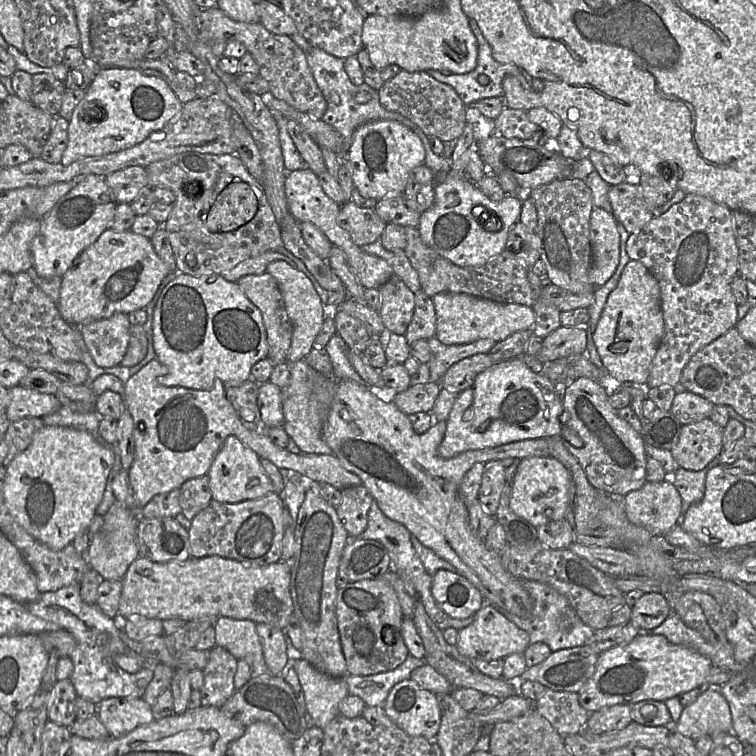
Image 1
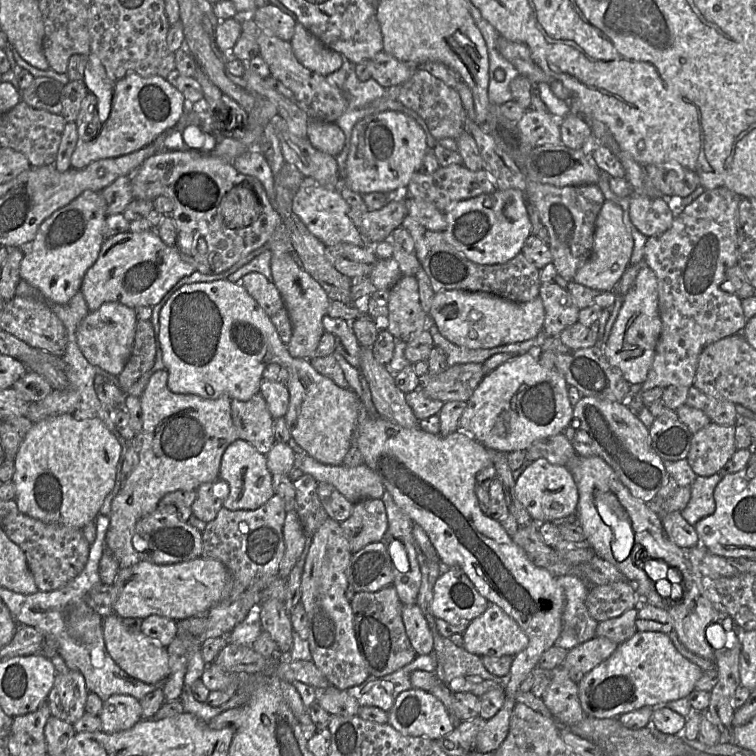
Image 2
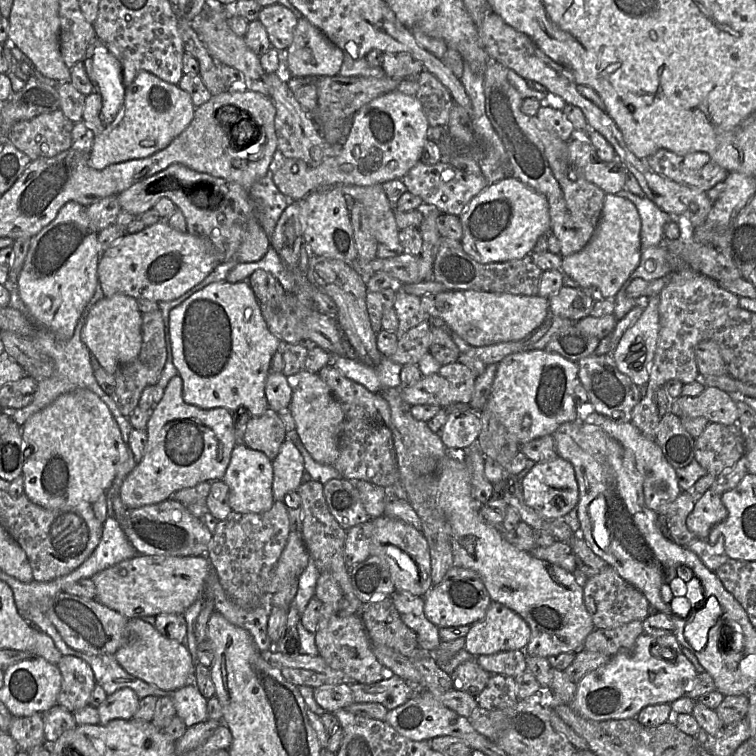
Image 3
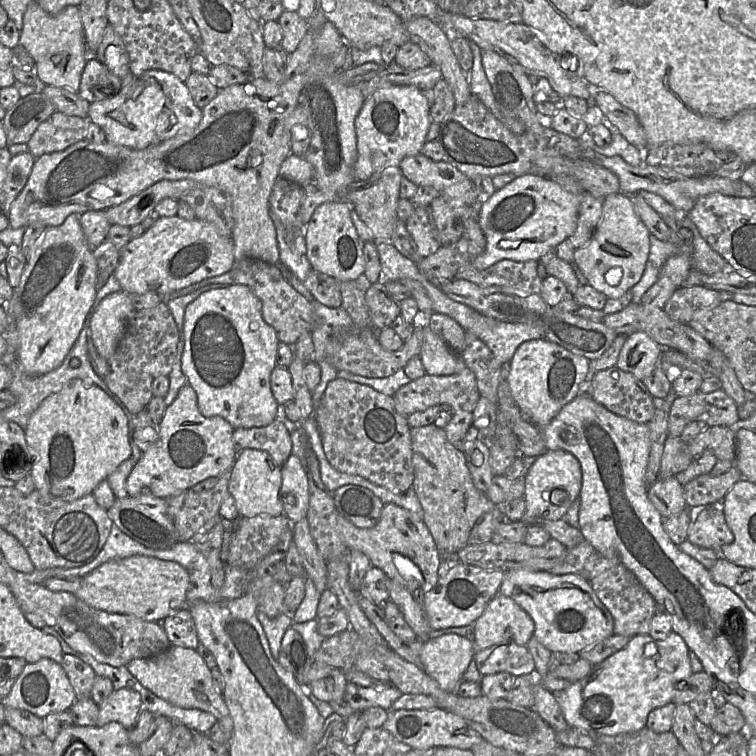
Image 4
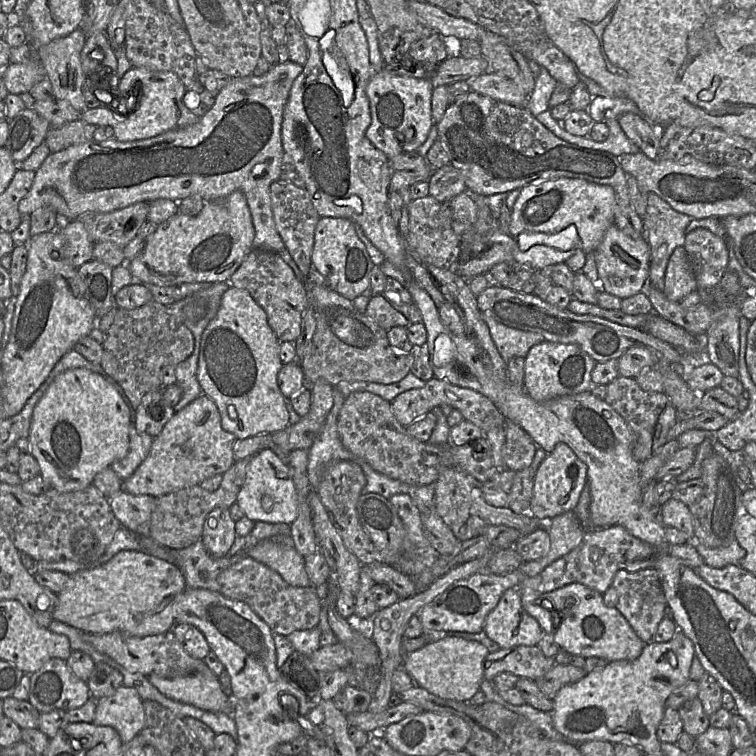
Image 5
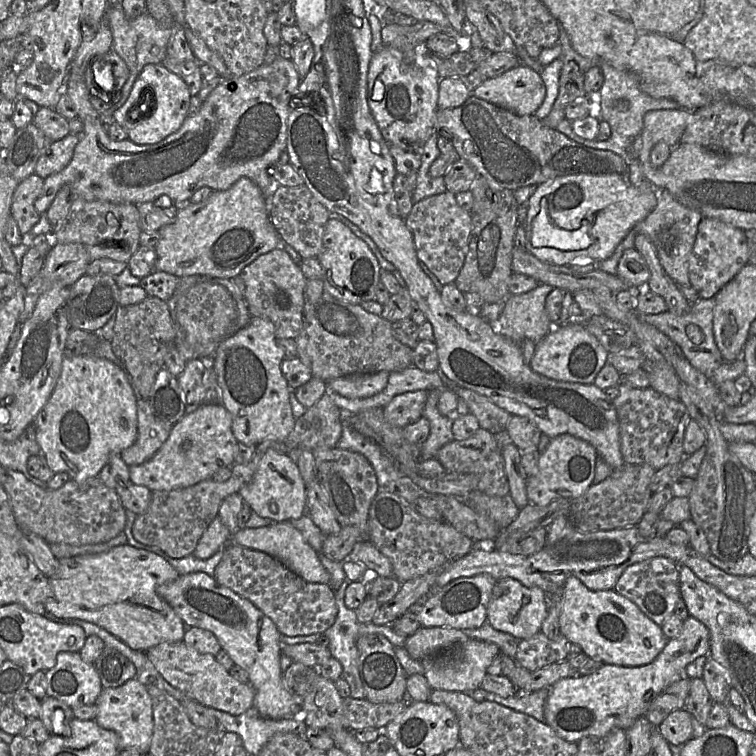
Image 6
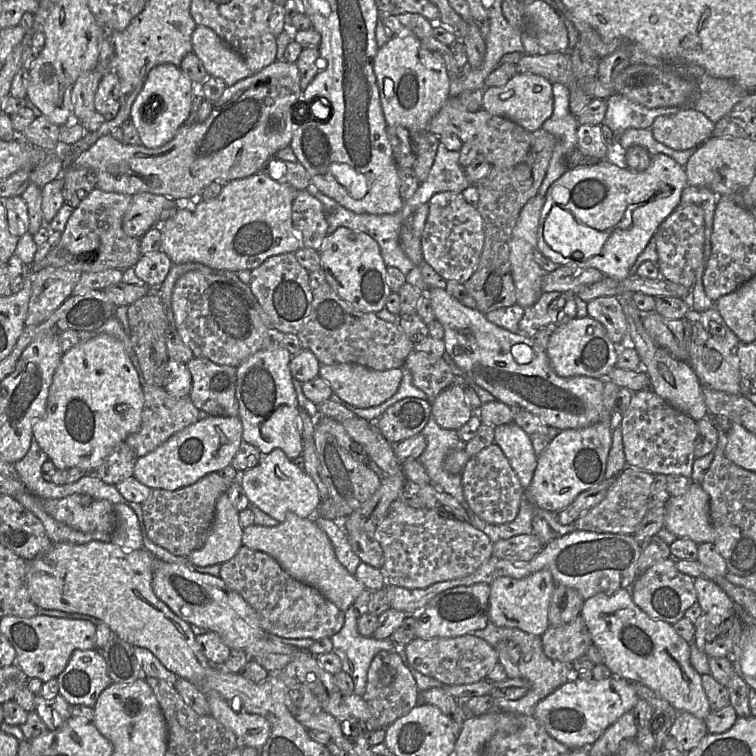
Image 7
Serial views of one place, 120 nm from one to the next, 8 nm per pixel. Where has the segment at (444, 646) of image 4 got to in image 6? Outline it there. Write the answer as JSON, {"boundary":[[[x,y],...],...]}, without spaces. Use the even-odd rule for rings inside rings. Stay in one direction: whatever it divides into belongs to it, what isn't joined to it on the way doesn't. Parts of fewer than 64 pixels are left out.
{"boundary":[[[470,639],[456,653],[431,657],[421,661],[423,676],[433,690],[471,693],[478,689],[494,658],[500,654],[497,645],[477,639]]]}

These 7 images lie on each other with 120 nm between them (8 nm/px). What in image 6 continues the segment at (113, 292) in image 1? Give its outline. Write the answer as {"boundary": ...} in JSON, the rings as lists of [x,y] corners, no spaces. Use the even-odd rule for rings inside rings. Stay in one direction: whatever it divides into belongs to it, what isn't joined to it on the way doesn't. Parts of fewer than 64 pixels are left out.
{"boundary":[[[240,178],[226,190],[213,191],[203,202],[185,203],[179,208],[175,220],[159,231],[154,271],[178,277],[209,275],[233,279],[260,255],[283,248],[271,222],[269,201],[249,178]]]}

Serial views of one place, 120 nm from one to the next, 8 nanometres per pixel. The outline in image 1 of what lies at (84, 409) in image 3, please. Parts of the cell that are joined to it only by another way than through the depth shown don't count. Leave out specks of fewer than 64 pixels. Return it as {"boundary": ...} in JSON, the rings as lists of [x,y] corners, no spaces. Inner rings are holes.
{"boundary":[[[44,426],[37,431],[28,448],[19,452],[6,468],[4,501],[14,520],[33,538],[54,551],[73,543],[79,533],[88,530],[97,514],[106,489],[107,479],[115,462],[109,444],[100,444],[85,430]]]}

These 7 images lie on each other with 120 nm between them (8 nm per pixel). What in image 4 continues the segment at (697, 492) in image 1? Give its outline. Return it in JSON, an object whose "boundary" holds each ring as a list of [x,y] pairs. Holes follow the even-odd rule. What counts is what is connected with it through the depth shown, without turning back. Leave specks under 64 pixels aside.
{"boundary":[[[722,501],[691,509],[694,518],[687,538],[691,543],[720,553],[722,546],[734,541],[734,535],[726,523]]]}

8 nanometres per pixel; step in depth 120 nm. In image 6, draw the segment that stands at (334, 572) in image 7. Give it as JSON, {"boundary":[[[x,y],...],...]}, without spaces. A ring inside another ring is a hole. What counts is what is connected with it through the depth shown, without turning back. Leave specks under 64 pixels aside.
{"boundary":[[[276,522],[261,528],[241,528],[232,535],[228,545],[243,546],[267,553],[278,559],[290,571],[309,583],[329,584],[331,576],[322,565],[319,554],[305,540],[291,522]]]}

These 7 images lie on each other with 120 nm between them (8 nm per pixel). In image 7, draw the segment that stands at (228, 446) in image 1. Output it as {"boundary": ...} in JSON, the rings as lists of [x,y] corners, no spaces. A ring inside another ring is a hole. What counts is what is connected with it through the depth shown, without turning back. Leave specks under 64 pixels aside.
{"boundary":[[[274,449],[263,455],[261,461],[238,477],[251,504],[280,523],[289,516],[311,517],[321,504],[317,485],[312,478],[292,461],[281,449]]]}

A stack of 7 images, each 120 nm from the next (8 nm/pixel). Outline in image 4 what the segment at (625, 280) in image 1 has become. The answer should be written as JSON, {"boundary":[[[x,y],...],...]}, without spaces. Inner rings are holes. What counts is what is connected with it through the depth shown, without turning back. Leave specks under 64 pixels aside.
{"boundary":[[[645,332],[630,334],[619,353],[617,366],[643,380],[651,371],[659,366],[663,348]]]}

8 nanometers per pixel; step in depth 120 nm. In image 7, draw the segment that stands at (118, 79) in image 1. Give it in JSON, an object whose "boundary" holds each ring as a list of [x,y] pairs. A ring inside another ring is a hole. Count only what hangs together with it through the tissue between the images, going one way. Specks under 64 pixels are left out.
{"boundary":[[[160,64],[149,71],[131,107],[129,119],[137,129],[144,147],[161,147],[175,136],[189,117],[195,87],[192,80],[173,64]]]}

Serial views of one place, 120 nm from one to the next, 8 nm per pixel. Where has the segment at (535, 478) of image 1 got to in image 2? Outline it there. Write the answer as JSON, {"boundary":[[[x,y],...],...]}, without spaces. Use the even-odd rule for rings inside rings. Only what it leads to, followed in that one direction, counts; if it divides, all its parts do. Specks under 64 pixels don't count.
{"boundary":[[[545,458],[532,461],[515,481],[515,495],[536,523],[566,521],[567,516],[576,513],[579,500],[578,488],[566,466],[553,464]]]}

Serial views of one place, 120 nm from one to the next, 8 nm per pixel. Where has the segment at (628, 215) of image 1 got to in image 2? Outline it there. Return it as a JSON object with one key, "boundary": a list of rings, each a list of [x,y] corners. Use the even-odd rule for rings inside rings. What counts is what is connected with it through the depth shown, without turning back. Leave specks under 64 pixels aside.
{"boundary":[[[629,195],[629,216],[636,229],[647,237],[658,236],[673,224],[674,216],[664,197]]]}

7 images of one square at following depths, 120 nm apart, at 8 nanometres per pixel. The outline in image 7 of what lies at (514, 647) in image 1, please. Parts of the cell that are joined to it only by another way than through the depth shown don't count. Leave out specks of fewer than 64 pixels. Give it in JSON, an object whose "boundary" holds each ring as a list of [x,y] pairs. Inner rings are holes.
{"boundary":[[[539,570],[521,579],[498,577],[490,588],[489,620],[495,626],[516,628],[534,636],[542,636],[549,629],[548,611],[554,591],[554,579],[549,570]]]}

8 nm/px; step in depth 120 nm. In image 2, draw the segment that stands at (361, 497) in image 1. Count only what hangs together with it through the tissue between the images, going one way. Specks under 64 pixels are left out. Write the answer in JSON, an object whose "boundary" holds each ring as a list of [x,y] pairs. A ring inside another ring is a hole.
{"boundary":[[[368,498],[354,503],[351,516],[340,525],[352,554],[370,543],[383,541],[388,527],[384,502]]]}

